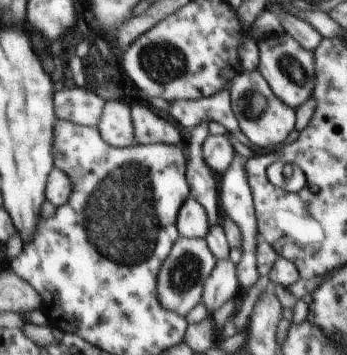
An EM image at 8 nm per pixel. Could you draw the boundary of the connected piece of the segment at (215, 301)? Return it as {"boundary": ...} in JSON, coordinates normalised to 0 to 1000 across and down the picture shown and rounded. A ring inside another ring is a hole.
{"boundary":[[[631,730],[622,738],[625,746],[591,794],[582,831],[582,851],[605,890],[660,842],[674,839],[692,811],[677,741],[666,730]]]}

